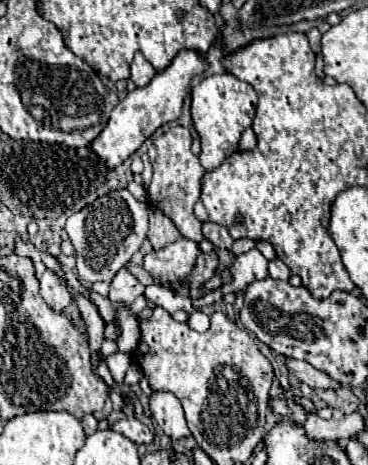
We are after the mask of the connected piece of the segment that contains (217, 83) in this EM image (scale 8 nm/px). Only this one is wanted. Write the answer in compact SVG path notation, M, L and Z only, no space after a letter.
M223 73L205 77L191 89L191 97L191 119L201 139L199 161L205 171L215 171L229 155L237 151L241 133L251 127L257 107L257 93L249 83L239 81L231 73Z

